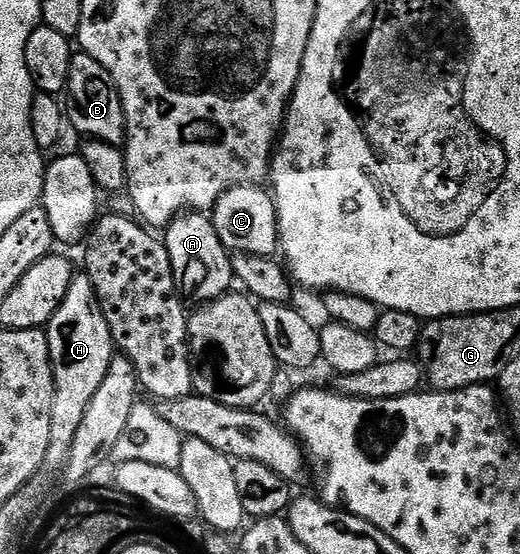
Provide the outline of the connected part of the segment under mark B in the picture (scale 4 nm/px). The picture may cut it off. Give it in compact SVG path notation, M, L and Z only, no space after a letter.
M82 52L76 53L71 61L65 89L65 114L69 123L84 139L104 142L109 146L122 147L127 141L127 121L125 108L121 104L121 96L117 92L115 82L97 60L93 60Z

